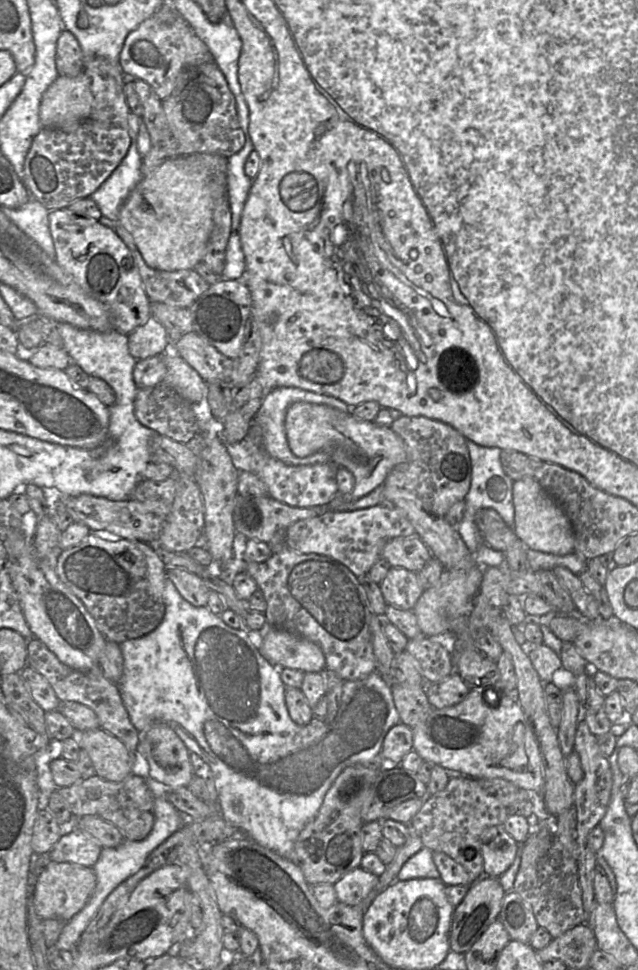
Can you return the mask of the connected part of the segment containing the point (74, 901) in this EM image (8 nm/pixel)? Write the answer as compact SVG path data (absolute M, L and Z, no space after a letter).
M47 861L31 890L31 903L42 919L71 920L89 901L96 888L93 867Z

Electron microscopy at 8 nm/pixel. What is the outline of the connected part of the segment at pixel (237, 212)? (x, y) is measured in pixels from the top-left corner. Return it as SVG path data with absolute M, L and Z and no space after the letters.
M244 134L245 144L237 153L227 158L227 191L231 210L231 229L237 232L241 213L247 200L252 179L244 173L244 164L254 150L249 134Z

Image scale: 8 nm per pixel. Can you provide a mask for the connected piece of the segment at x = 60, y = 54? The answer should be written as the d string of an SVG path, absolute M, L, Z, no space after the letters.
M64 29L57 42L56 68L58 74L76 77L84 71L84 55L75 36Z

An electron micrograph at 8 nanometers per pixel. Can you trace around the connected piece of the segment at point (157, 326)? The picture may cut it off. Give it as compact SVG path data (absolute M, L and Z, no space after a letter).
M152 315L127 337L129 353L136 360L162 355L171 350L166 328Z

